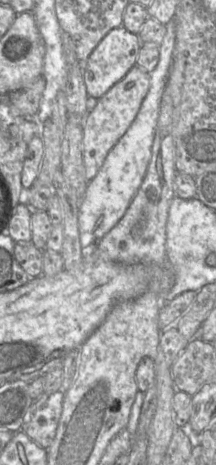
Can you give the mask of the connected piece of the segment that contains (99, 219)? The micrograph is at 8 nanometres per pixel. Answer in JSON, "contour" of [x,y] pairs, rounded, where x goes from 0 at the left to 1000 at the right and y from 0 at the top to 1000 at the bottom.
{"contour":[[[796,41],[769,52],[769,73],[736,97],[736,133],[694,157],[690,196],[625,258],[509,323],[449,376],[412,389],[398,413],[370,434],[361,482],[380,533],[440,529],[560,473],[671,381],[704,333],[741,222],[782,163],[810,86],[815,60]]]}

